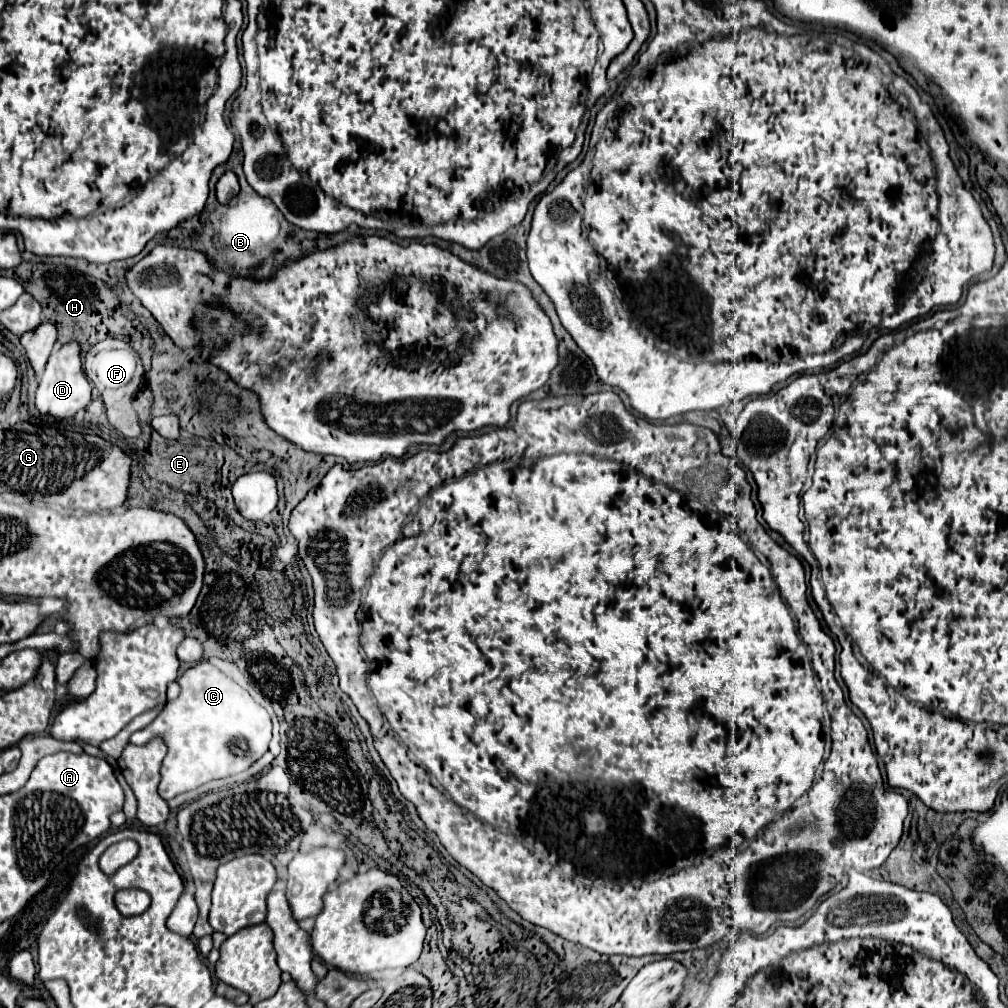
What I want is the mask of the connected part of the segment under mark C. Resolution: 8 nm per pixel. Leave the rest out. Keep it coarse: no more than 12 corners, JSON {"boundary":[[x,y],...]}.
{"boundary":[[210,662],[132,744],[162,738],[164,800],[244,772],[270,714]]}

